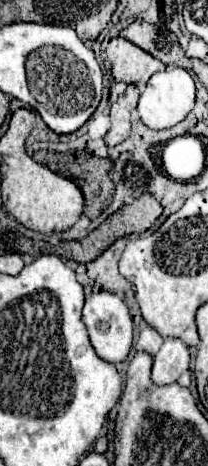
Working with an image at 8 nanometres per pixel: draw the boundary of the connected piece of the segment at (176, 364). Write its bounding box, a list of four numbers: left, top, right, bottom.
[151,339,189,385]

